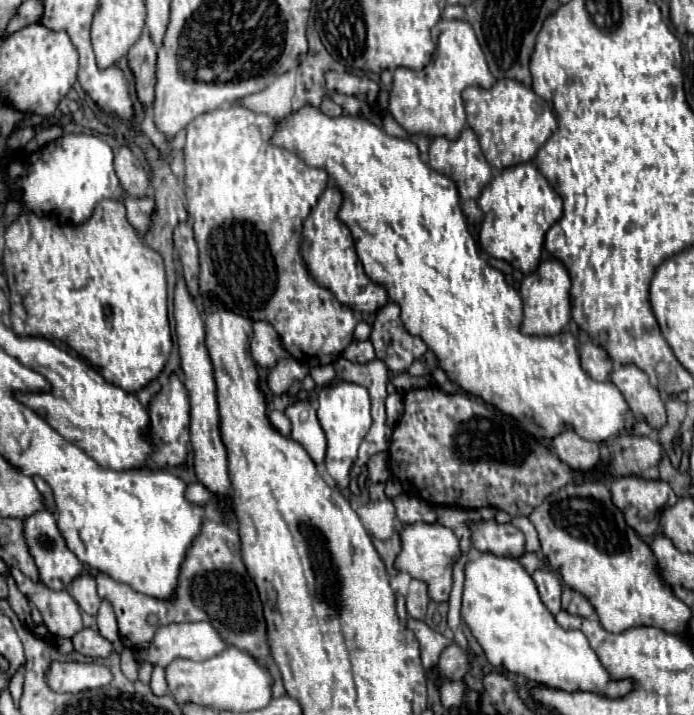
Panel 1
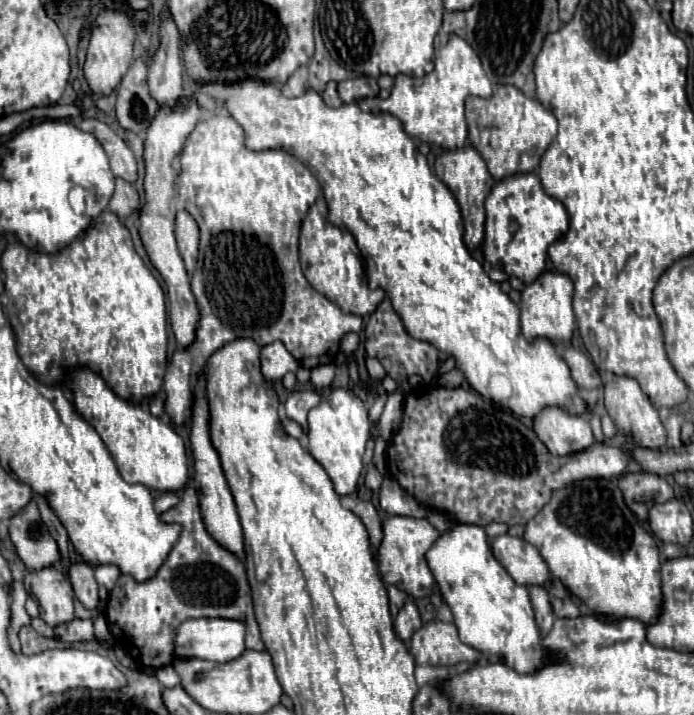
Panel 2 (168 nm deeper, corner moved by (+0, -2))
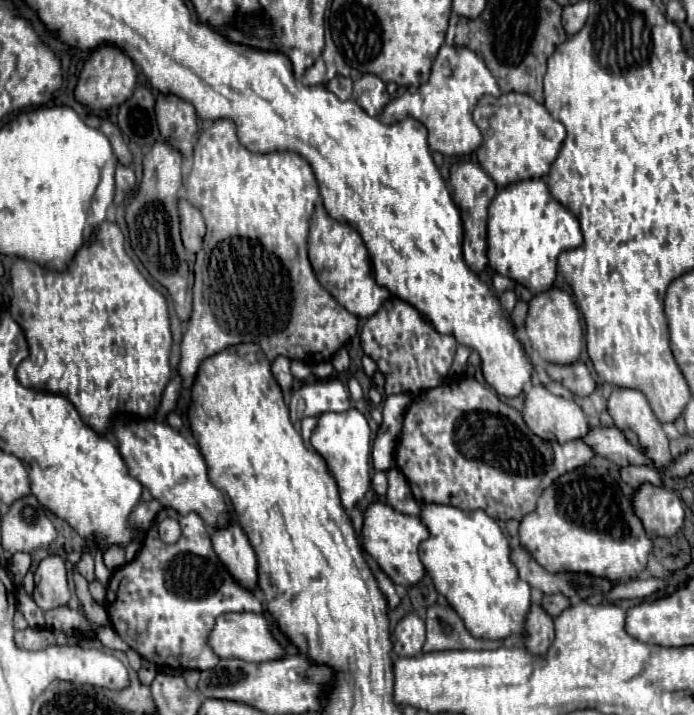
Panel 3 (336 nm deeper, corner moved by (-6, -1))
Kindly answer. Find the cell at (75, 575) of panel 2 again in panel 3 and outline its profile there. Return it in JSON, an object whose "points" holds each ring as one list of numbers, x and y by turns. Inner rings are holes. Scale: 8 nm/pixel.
{"points":[[83,551,79,563,77,563,77,571,87,579,87,581,93,581,95,575,93,575,93,551]]}

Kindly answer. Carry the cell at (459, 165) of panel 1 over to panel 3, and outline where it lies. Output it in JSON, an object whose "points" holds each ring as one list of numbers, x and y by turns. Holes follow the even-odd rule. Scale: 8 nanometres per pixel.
{"points":[[457,163,451,169,451,197,455,201,455,205,461,211,463,217,463,229,465,229,465,239,463,239,463,259,467,263,467,267,473,273,483,273,483,269,487,267,487,255,485,255,485,247,487,247,487,207,493,201,497,187,495,183,487,177,487,173,479,167,479,163]]}

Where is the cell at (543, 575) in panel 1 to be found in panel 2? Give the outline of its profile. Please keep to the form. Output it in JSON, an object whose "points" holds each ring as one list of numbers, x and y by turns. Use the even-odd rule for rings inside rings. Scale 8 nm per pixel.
{"points":[[529,586,529,594,531,594,531,604,535,610,537,626,539,626,541,634,545,636,551,630,553,620,555,620,551,600,549,600,549,592,543,586]]}

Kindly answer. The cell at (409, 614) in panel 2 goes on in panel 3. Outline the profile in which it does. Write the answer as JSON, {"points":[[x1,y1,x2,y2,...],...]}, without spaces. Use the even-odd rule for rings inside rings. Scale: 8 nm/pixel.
{"points":[[417,613,403,617,393,631,393,653,397,657,415,657,425,643,425,623]]}

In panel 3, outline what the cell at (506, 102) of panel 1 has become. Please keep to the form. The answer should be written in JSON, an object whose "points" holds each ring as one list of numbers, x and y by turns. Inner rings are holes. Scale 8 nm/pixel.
{"points":[[503,93,497,99,491,95,481,97,473,121,483,135,483,145,477,149,479,165,499,187,545,177,565,139,565,127,541,103,523,93]]}

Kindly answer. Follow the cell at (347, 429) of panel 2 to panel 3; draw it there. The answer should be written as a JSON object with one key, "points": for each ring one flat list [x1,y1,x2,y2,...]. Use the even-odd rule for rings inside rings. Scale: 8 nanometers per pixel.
{"points":[[349,409,343,413,325,413,319,417,319,425,311,437,311,447,325,459,329,473,337,481,343,509,351,511,365,497,371,485,371,429,367,425,367,419,357,409]]}

